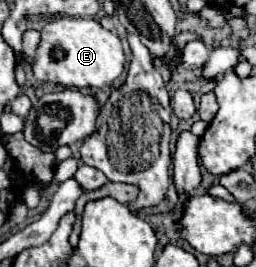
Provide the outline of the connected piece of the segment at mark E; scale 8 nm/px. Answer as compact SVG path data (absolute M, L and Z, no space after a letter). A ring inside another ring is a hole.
M61 17L47 23L41 31L41 43L31 63L33 75L39 81L49 81L63 87L103 87L113 83L125 65L125 53L117 33L111 33L95 19Z

